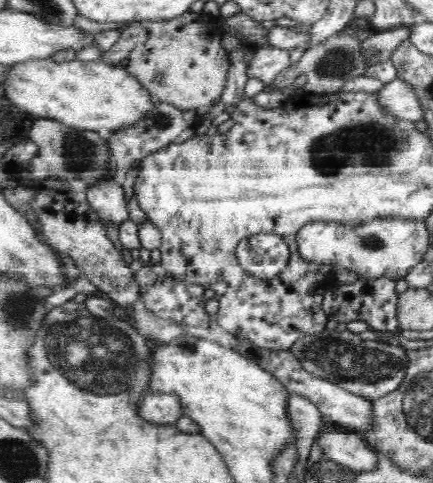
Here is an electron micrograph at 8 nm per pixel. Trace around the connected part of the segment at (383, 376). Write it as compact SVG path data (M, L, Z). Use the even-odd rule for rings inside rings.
M324 329L322 333L301 337L290 346L292 353L314 376L342 387L354 395L377 400L394 391L405 378L408 358L406 349L386 341L364 340L350 330Z

